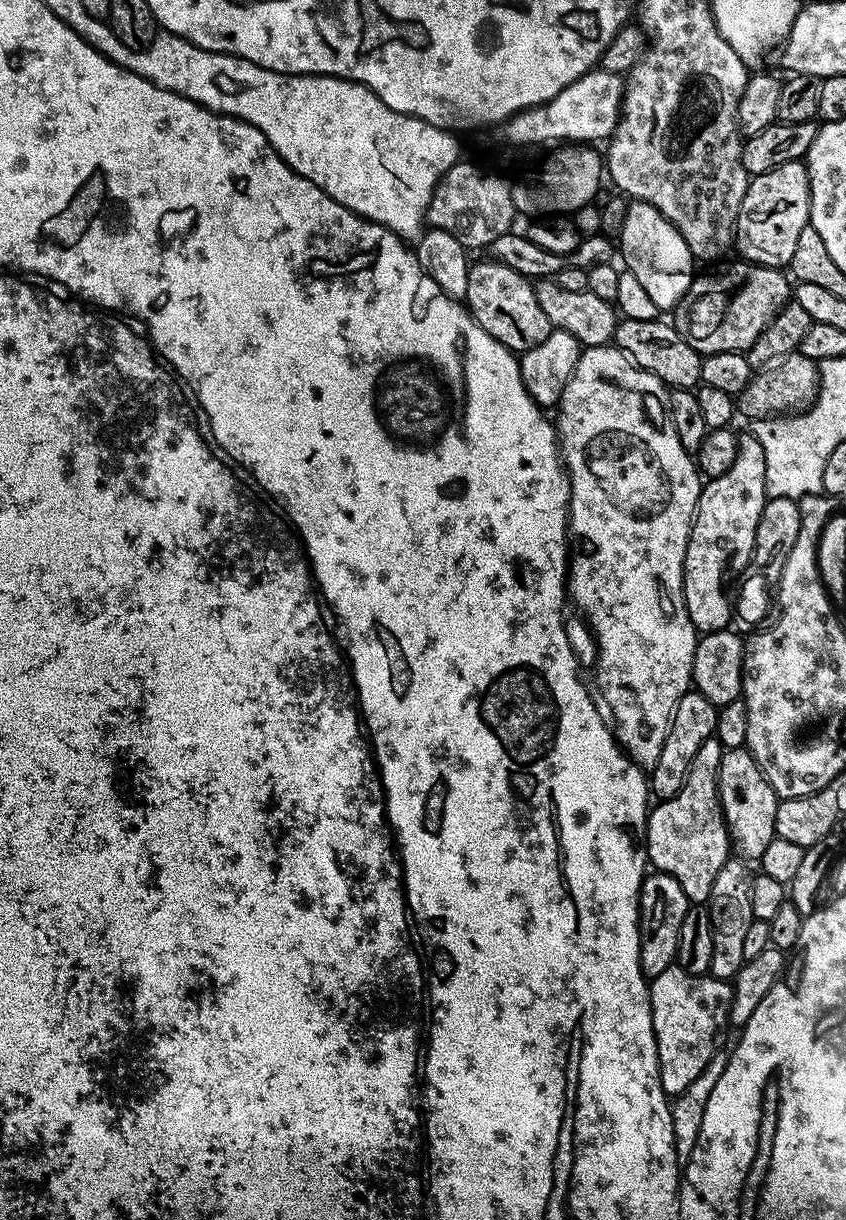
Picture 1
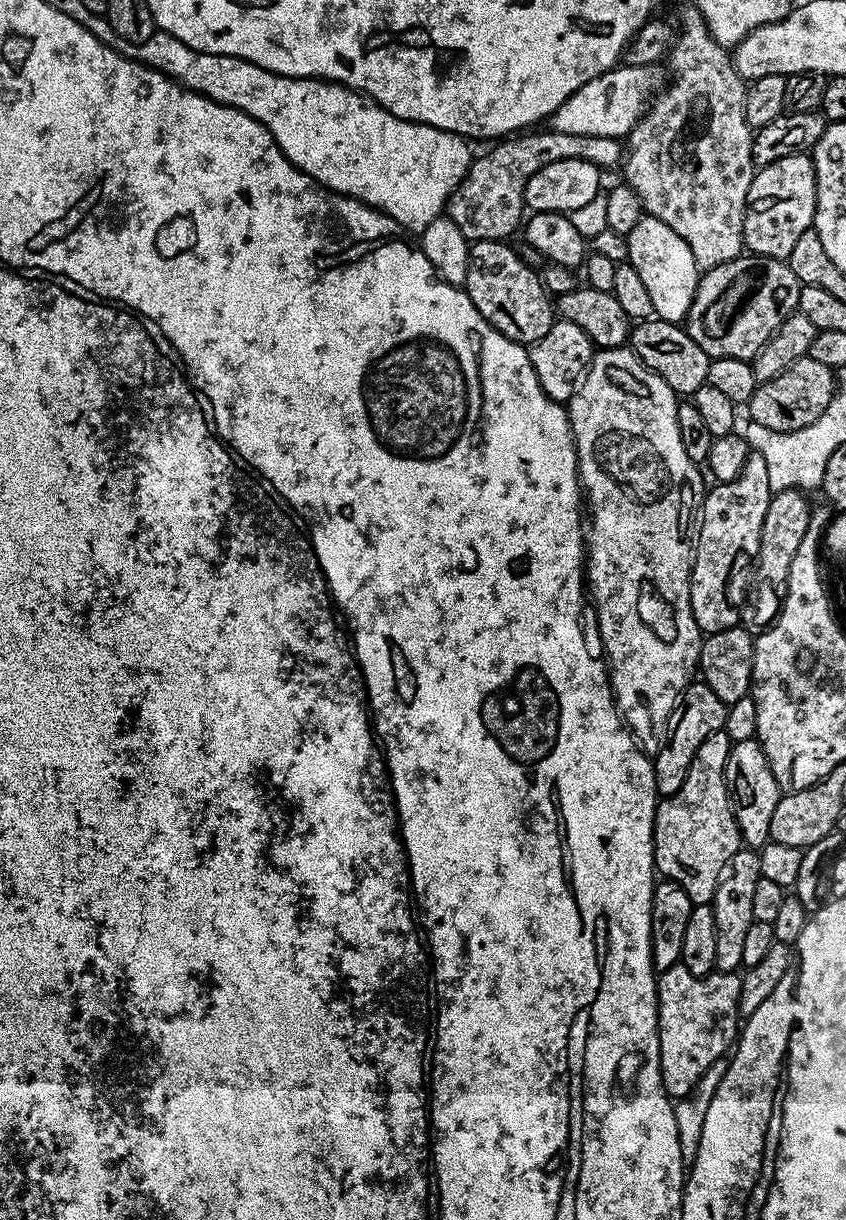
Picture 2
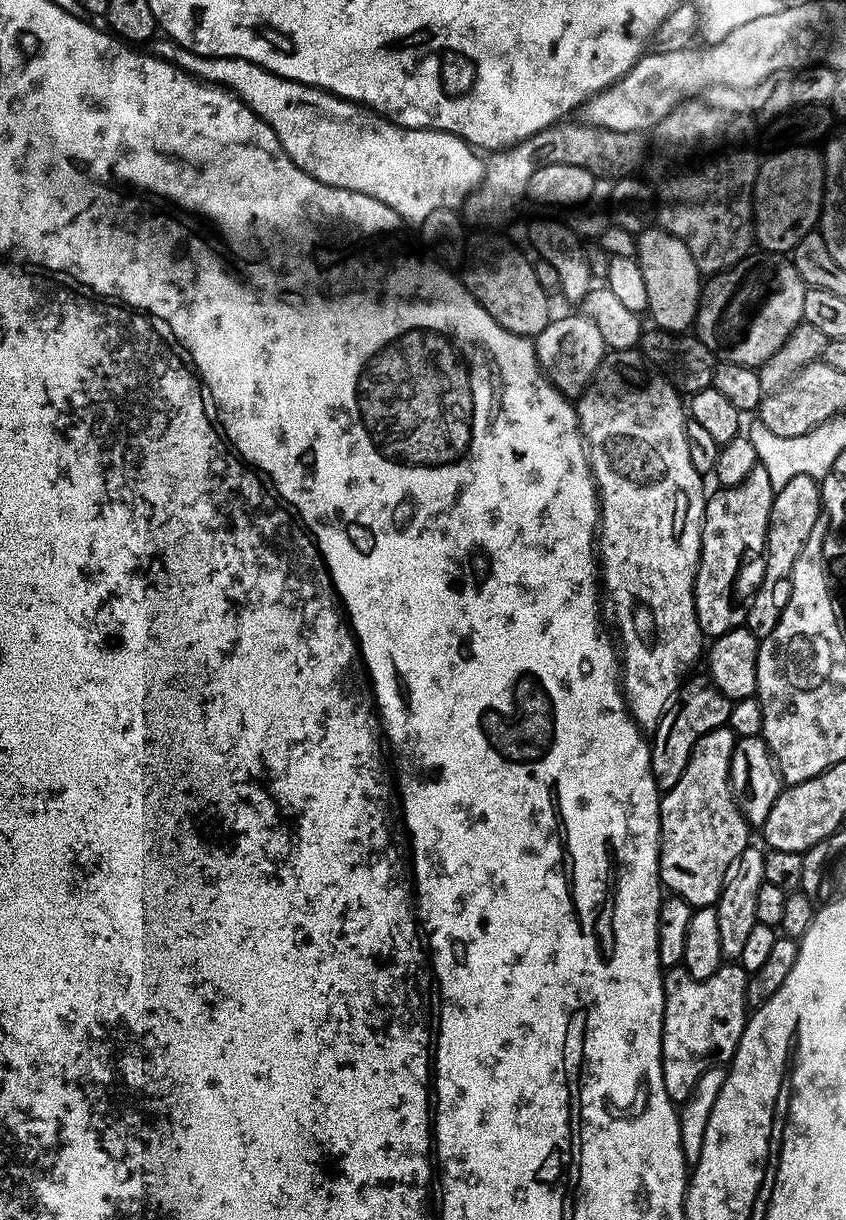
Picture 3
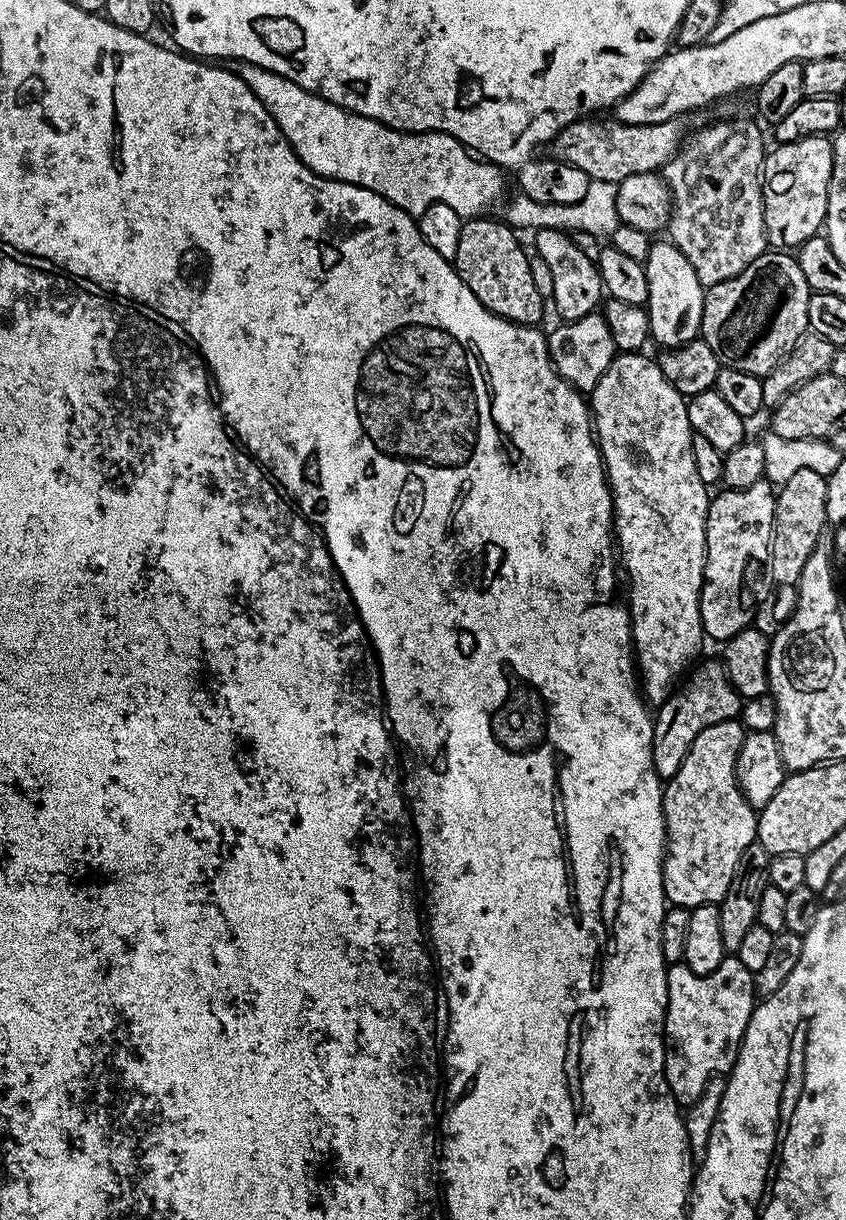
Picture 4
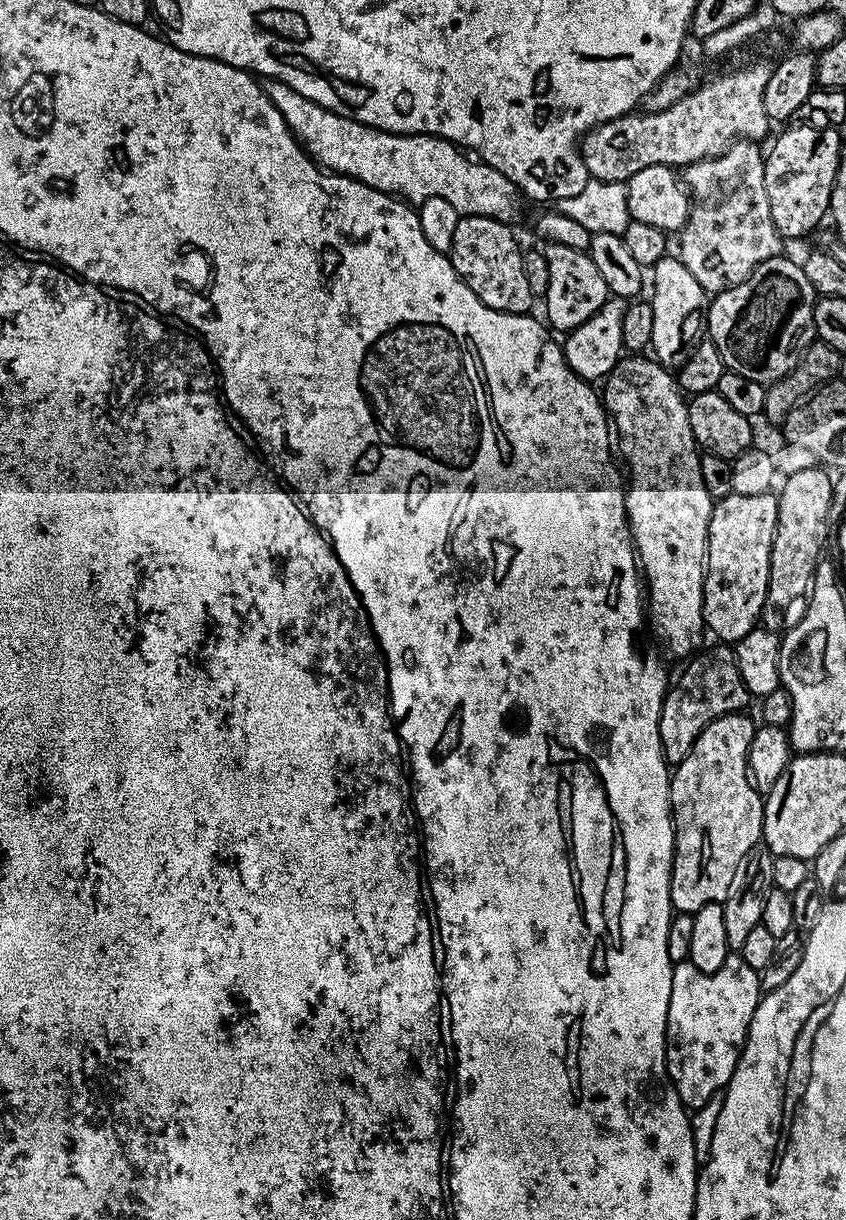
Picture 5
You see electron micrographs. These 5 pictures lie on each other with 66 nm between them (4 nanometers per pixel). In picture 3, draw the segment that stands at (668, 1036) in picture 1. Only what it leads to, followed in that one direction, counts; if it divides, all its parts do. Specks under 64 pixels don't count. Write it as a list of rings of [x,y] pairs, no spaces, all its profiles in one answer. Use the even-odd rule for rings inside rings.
[[[725,962],[721,964],[718,970],[714,970],[714,974],[710,974],[710,978],[694,978],[683,966],[667,969],[664,972],[664,1025],[662,1026],[662,1074],[666,1082],[666,1094],[670,1094],[672,1103],[679,1106],[685,1104],[690,1098],[690,1094],[694,1090],[694,1086],[698,1082],[698,1078],[702,1078],[702,1074],[706,1074],[706,1070],[710,1070],[719,1064],[727,1065],[732,1059],[732,1055],[738,1050],[738,1042],[742,1038],[744,1028],[748,1024],[750,1009],[748,1007],[748,977],[749,969],[743,968],[740,962]]]

